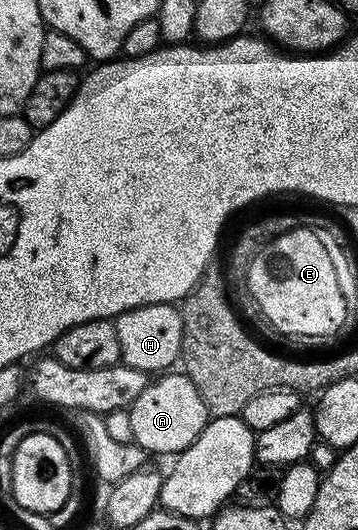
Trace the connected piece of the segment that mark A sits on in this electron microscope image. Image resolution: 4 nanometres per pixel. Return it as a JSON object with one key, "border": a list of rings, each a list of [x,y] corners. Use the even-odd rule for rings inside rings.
{"border":[[[162,373],[151,378],[144,393],[140,393],[128,409],[132,417],[134,442],[151,456],[177,456],[178,452],[188,449],[196,437],[200,437],[211,418],[210,410],[204,405],[204,397],[200,397],[194,382],[184,373],[174,374]]]}

